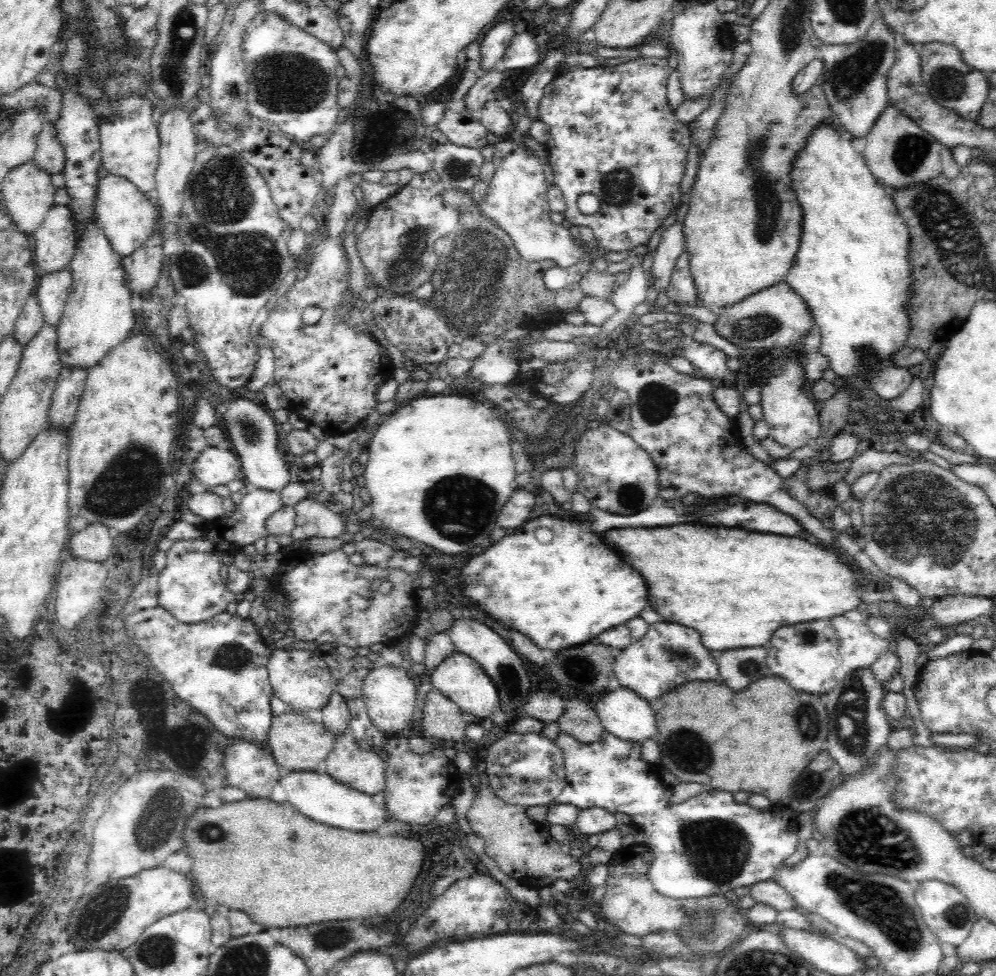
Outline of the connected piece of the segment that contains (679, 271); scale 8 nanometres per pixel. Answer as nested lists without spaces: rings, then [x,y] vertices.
[[[686,251],[678,256],[667,289],[666,300],[670,303],[696,302],[698,300],[698,293],[696,293],[692,273],[689,269],[689,260]]]

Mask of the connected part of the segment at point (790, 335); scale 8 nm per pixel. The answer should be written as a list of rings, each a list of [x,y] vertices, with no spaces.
[[[782,281],[768,289],[750,295],[739,303],[721,308],[715,329],[736,346],[744,349],[774,347],[796,349],[817,326],[805,300]]]

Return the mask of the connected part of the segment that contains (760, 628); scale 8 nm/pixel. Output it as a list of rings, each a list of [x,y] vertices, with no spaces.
[[[678,524],[678,526],[664,526],[664,528],[620,528],[620,530],[608,530],[604,532],[606,546],[614,548],[620,552],[620,556],[624,558],[626,564],[630,564],[634,570],[638,570],[646,584],[648,584],[648,602],[650,606],[666,620],[670,622],[678,622],[682,626],[694,628],[700,634],[702,645],[708,650],[728,650],[730,648],[750,648],[750,646],[762,647],[766,644],[766,640],[770,640],[770,632],[774,632],[780,626],[788,624],[804,623],[812,620],[830,619],[839,614],[844,614],[848,610],[856,609],[858,604],[862,602],[860,592],[856,591],[859,583],[866,582],[861,579],[860,573],[853,572],[850,568],[840,562],[838,552],[831,551],[821,545],[808,544],[800,537],[778,536],[761,532],[748,532],[738,530],[738,528],[718,528],[718,525],[708,526],[708,524]]]

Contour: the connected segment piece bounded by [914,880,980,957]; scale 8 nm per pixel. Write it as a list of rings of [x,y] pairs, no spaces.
[[[927,880],[914,886],[915,901],[920,907],[926,924],[939,938],[944,957],[953,956],[955,949],[966,940],[974,923],[980,919],[968,899],[957,888],[940,880]]]

